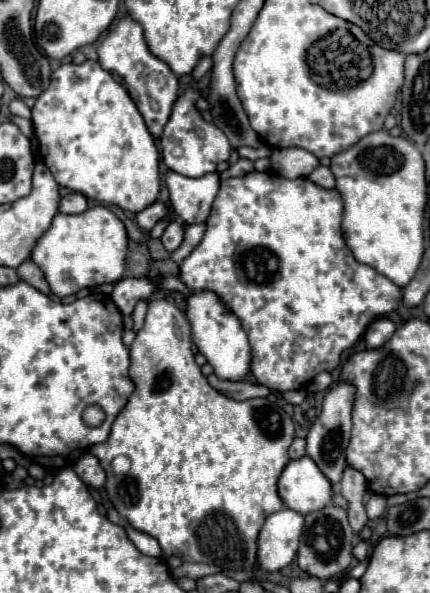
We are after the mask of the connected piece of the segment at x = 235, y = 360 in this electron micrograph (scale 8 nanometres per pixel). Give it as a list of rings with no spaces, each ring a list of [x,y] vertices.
[[[193,291],[187,299],[185,315],[191,325],[191,339],[197,345],[199,353],[203,353],[209,361],[209,365],[215,369],[215,375],[229,381],[245,379],[249,373],[249,361],[251,361],[251,349],[245,331],[241,329],[241,321],[221,305],[221,297],[213,291]]]

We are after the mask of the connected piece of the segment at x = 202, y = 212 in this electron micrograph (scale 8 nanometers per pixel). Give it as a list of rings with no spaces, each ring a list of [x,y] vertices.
[[[169,171],[165,175],[165,183],[169,187],[171,207],[181,221],[185,223],[205,223],[207,221],[215,195],[219,191],[217,173],[207,173],[203,177],[191,179],[175,171]]]

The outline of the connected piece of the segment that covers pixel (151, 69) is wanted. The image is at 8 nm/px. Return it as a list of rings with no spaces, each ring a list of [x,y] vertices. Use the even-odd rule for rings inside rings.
[[[125,15],[117,21],[115,29],[109,29],[109,33],[99,43],[99,63],[103,65],[103,69],[113,73],[113,77],[127,89],[127,93],[135,101],[137,109],[141,111],[149,133],[155,139],[161,137],[163,127],[171,115],[171,107],[181,91],[179,79],[175,77],[175,73],[169,69],[167,63],[163,63],[155,55],[151,55],[145,39],[143,39],[143,29],[135,19]]]

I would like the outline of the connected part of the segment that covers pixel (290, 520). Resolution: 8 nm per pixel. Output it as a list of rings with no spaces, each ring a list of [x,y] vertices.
[[[281,509],[269,515],[257,539],[257,569],[273,573],[287,567],[297,553],[301,531],[301,513]]]

